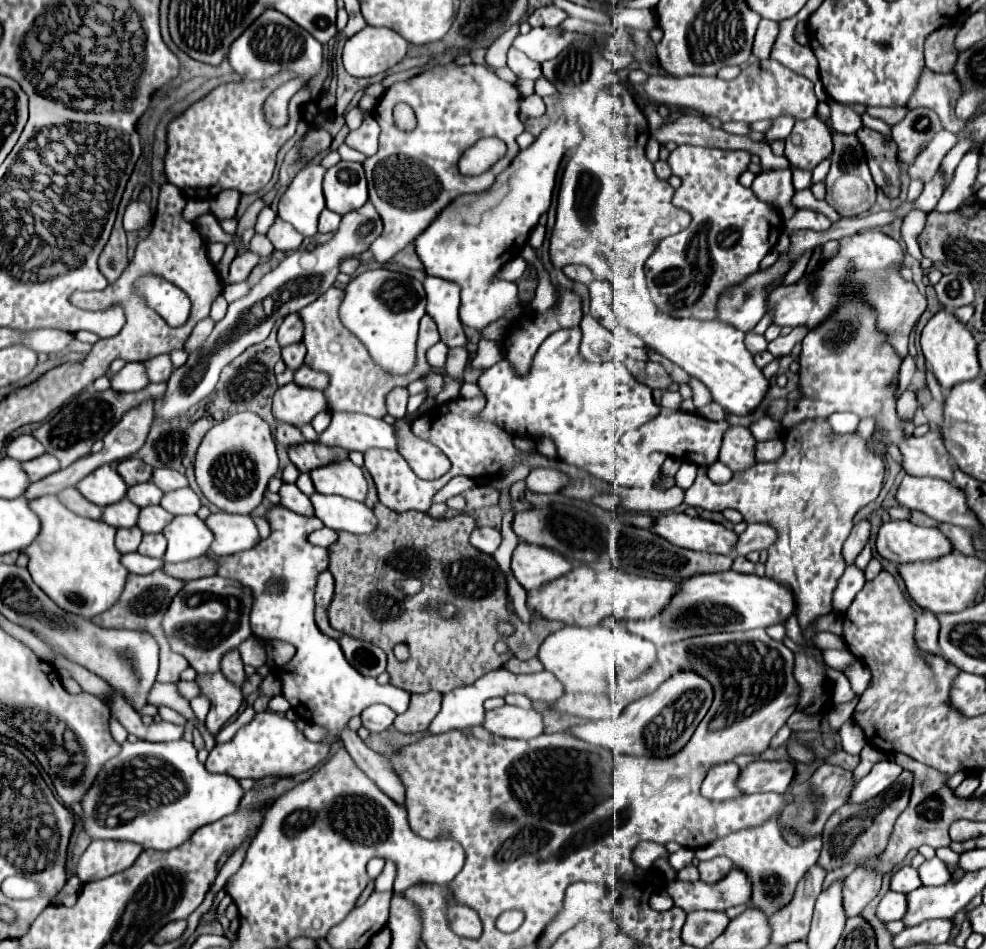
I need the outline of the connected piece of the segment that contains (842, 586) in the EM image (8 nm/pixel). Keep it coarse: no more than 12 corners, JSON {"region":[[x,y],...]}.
{"region":[[848,564],[836,584],[832,610],[842,614],[866,582],[856,564]]}

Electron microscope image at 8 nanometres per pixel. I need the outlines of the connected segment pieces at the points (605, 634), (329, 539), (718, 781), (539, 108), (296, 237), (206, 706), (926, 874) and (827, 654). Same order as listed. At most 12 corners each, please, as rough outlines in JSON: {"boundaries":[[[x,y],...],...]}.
{"boundaries":[[[564,626],[538,658],[566,692],[638,678],[656,648],[626,628]],[[330,528],[312,532],[312,544],[330,548],[338,540],[338,534]],[[718,764],[704,778],[700,794],[714,802],[740,798],[740,768]],[[538,94],[520,100],[520,114],[538,118],[546,106]],[[276,220],[268,240],[276,250],[288,252],[302,244],[288,222]],[[204,696],[190,700],[190,706],[198,720],[206,720],[210,700]],[[936,856],[918,868],[924,886],[952,880],[948,866]],[[824,650],[822,658],[835,670],[852,662],[848,650]]]}

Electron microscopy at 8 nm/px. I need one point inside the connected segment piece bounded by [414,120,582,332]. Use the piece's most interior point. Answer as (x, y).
(469, 241)

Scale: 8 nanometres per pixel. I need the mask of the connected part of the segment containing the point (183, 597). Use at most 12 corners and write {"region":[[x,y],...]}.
{"region":[[186,582],[164,616],[170,648],[198,674],[252,636],[252,592]]}

